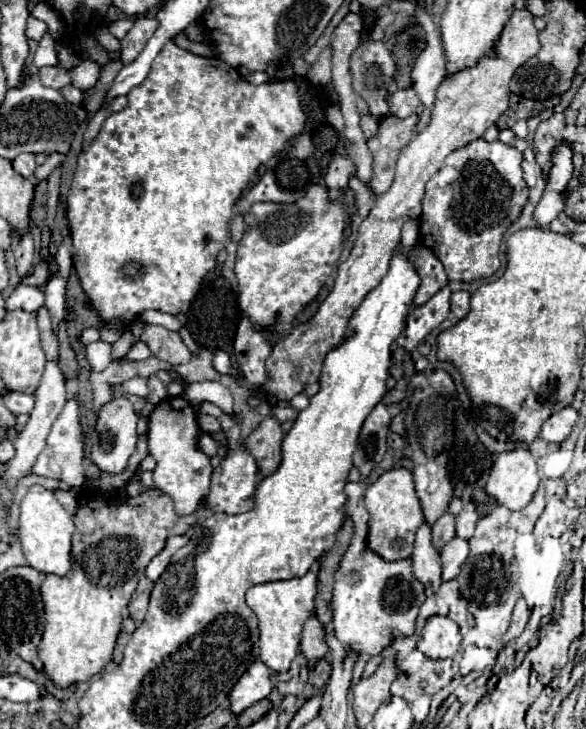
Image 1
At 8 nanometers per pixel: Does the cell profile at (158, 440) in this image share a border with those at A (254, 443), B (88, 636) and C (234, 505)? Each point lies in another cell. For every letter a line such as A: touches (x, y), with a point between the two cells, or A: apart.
A: apart
B: touches (173, 503)
C: touches (209, 488)

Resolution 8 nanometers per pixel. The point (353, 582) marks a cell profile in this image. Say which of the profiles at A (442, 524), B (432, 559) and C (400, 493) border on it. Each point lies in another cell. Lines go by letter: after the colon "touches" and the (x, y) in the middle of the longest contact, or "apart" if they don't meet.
A: apart
B: touches (417, 578)
C: touches (368, 533)

